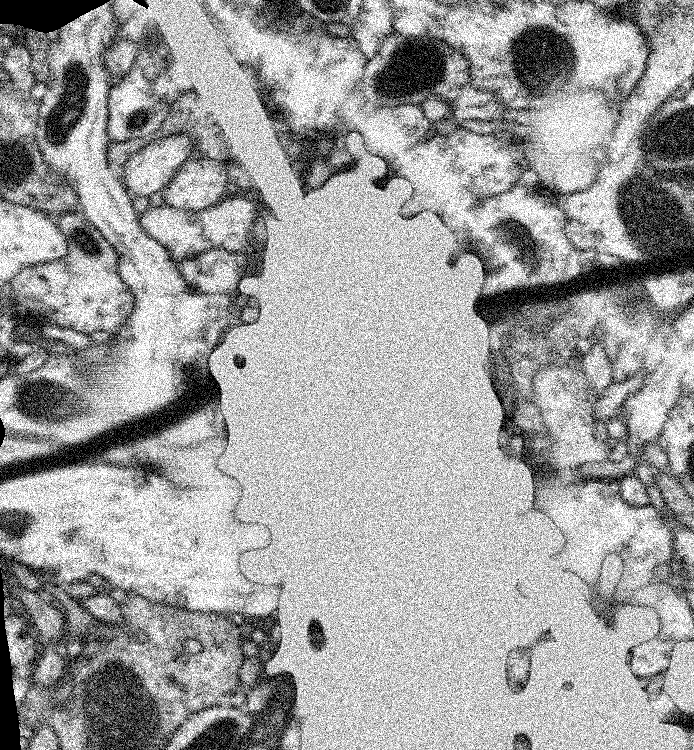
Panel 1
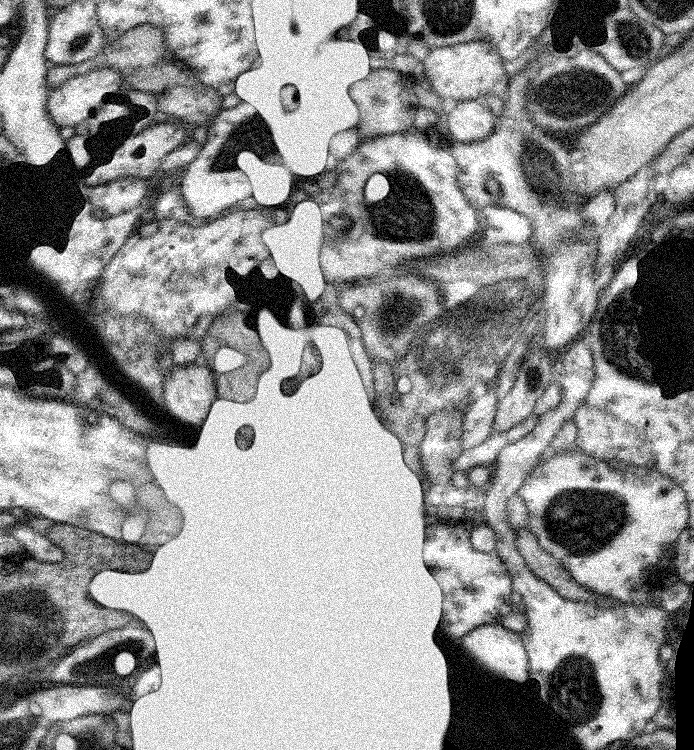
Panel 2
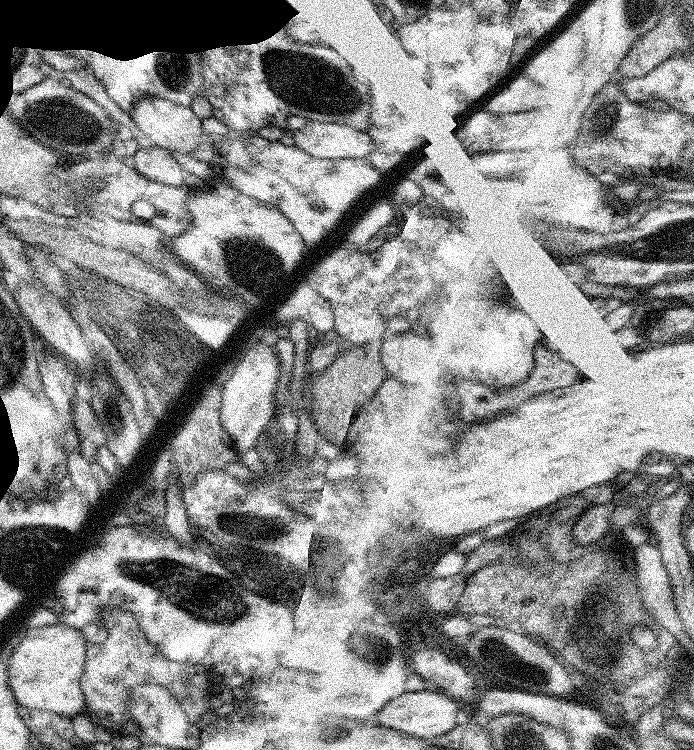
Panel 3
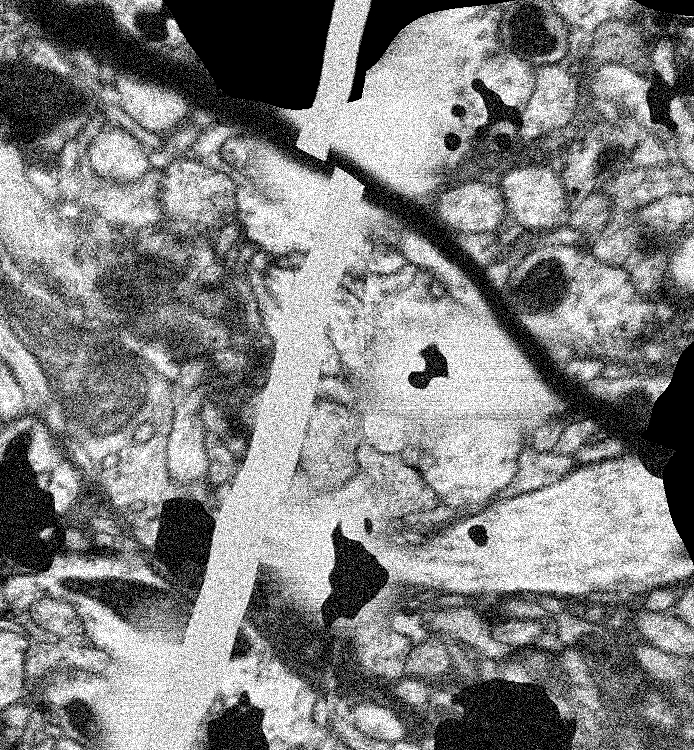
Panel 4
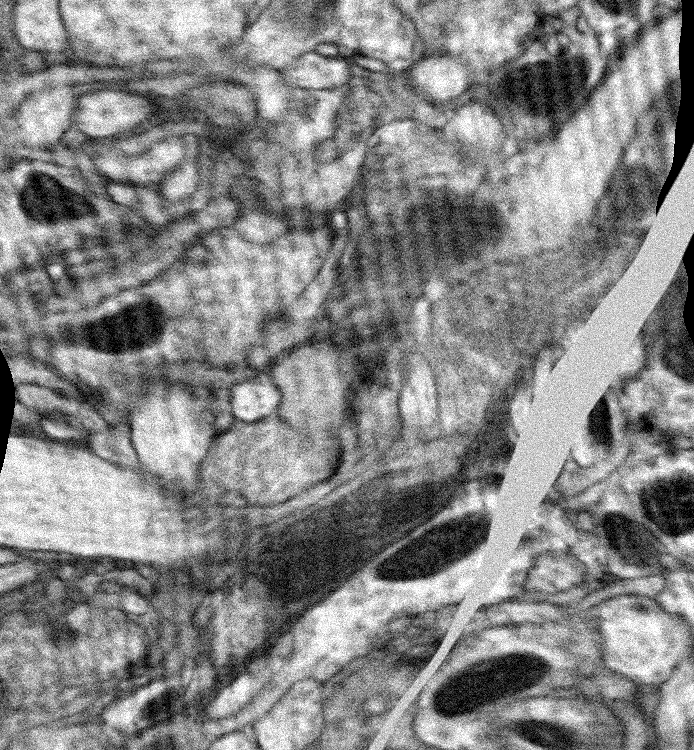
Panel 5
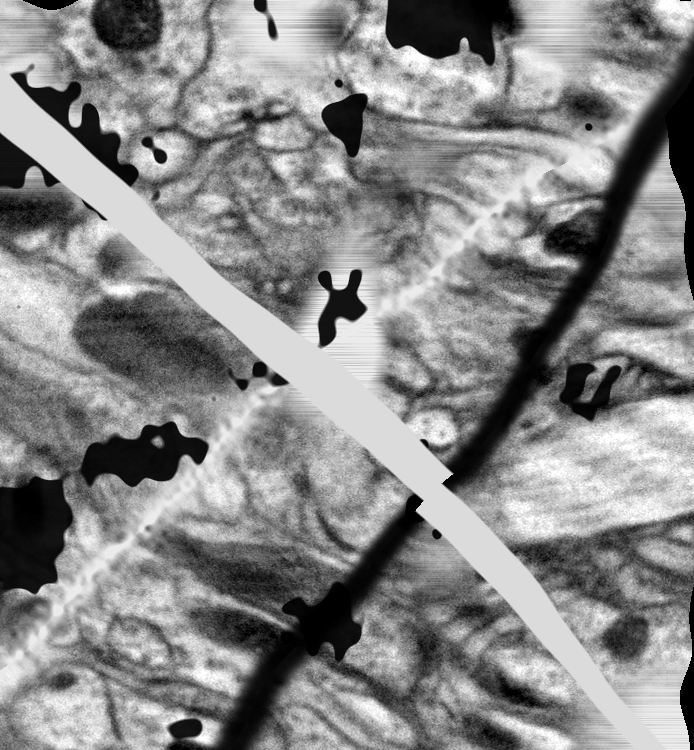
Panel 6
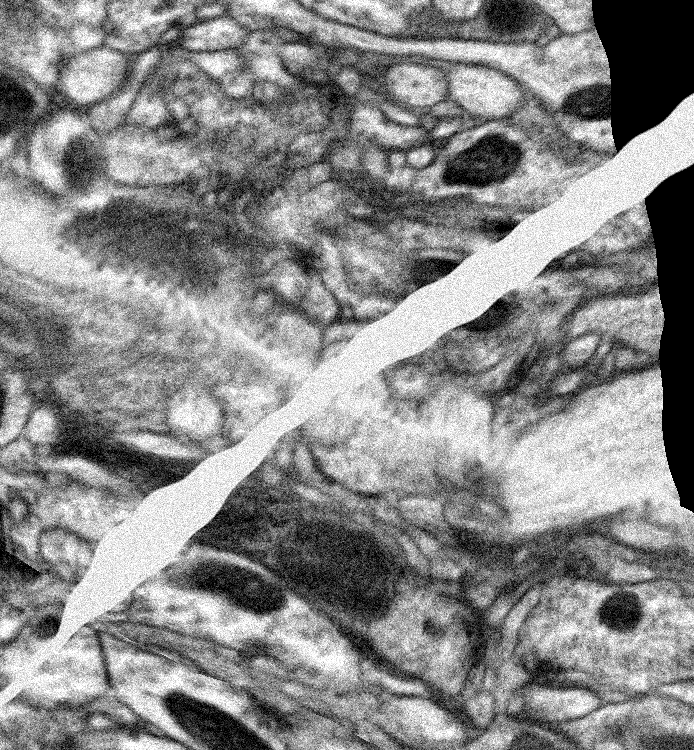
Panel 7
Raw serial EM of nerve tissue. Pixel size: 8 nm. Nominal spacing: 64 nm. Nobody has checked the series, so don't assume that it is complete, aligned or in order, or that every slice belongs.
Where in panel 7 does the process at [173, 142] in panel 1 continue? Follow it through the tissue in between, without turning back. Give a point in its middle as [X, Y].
[488, 94]

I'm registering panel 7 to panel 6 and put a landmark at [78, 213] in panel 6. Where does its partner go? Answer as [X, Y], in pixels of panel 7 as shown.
[39, 112]

